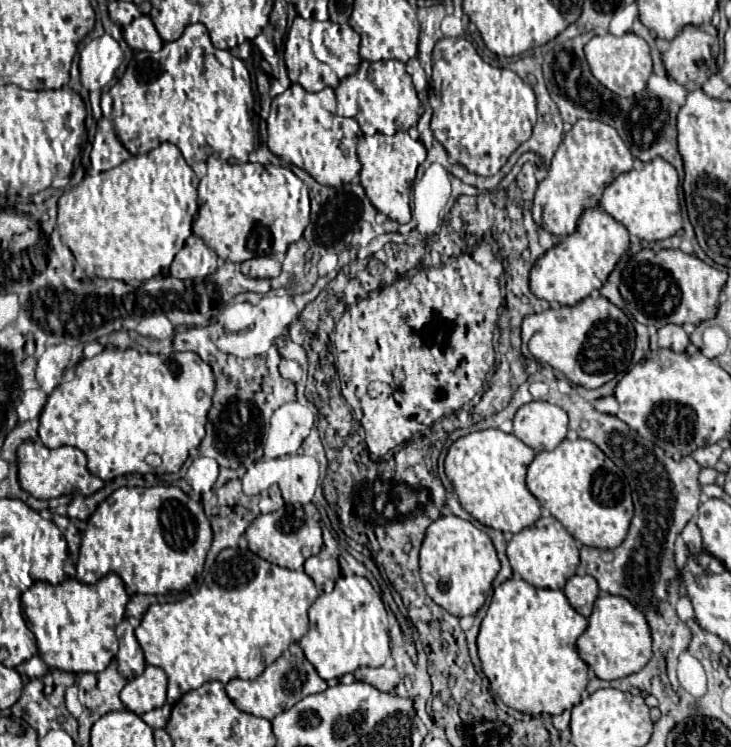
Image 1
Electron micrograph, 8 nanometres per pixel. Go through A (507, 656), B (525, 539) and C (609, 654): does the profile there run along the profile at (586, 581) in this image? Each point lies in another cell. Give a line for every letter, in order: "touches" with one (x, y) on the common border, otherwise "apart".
A: touches (572, 606)
B: touches (568, 580)
C: touches (593, 605)

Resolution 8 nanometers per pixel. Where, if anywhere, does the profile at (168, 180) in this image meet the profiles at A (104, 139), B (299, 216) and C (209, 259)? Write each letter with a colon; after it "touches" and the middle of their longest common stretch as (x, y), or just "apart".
A: touches (111, 168)
B: touches (197, 193)
C: touches (179, 251)

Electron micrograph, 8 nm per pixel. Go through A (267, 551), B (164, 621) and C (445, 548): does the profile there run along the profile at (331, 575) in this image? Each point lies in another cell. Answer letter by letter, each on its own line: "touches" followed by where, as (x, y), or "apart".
A: touches (305, 561)
B: touches (312, 580)
C: apart

